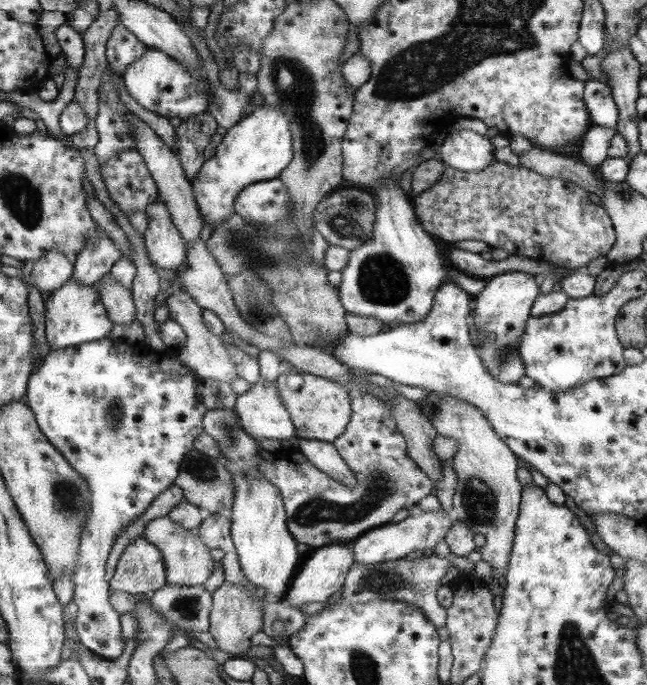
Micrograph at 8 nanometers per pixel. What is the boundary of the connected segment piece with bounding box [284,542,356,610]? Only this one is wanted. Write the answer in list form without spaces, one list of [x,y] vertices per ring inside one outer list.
[[[352,542],[346,543],[330,543],[325,547],[320,547],[312,552],[312,556],[306,559],[306,564],[303,564],[299,575],[296,576],[296,582],[289,588],[284,600],[301,609],[301,606],[311,602],[324,602],[334,592],[338,592],[342,588],[348,571],[354,566],[355,550]]]

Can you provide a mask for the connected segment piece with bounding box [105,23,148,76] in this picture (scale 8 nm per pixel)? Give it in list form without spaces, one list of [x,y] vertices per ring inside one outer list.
[[[118,23],[108,39],[105,55],[109,66],[123,76],[127,68],[145,54],[147,47],[131,29]]]

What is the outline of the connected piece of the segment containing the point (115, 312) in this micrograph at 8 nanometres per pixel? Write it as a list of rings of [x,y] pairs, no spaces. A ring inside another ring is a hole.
[[[105,274],[96,284],[96,289],[113,324],[130,327],[137,311],[132,292],[120,287],[111,274]]]

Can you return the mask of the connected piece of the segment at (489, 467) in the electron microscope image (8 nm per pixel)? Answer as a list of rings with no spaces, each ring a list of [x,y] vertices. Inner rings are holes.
[[[426,391],[426,399],[418,403],[422,412],[425,412],[439,434],[456,439],[459,444],[458,452],[451,459],[458,475],[453,517],[466,524],[475,534],[485,536],[486,544],[480,549],[482,560],[496,568],[490,580],[499,578],[511,558],[522,503],[523,486],[516,477],[516,469],[520,466],[517,456],[505,441],[500,440],[495,429],[475,406],[449,394]]]

